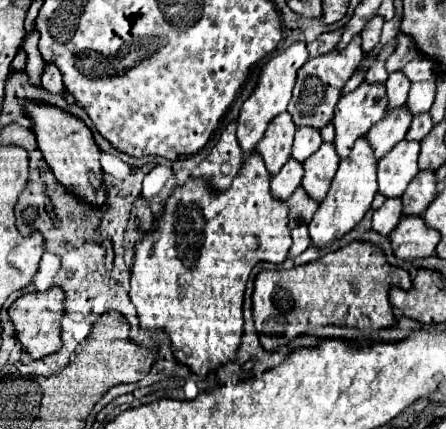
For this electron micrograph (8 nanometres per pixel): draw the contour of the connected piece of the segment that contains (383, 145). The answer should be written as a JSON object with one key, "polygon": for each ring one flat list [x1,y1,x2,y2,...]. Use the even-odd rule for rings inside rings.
{"polygon":[[403,104,403,106,387,110,385,118,381,122,377,122,375,126,371,126,371,130,367,132,367,140,369,140,369,144,373,144,377,160,385,152,389,152,389,148,393,148,393,144,397,144,399,140,405,138,411,118,413,116,411,116,407,104]]}

